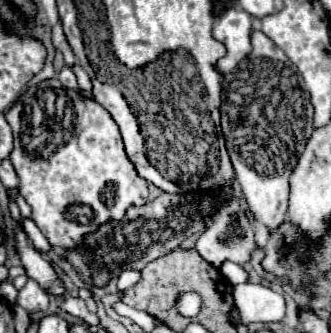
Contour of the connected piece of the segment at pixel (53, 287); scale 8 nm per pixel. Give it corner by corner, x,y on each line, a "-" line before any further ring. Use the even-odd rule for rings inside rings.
20,229
16,231
16,249
22,255
22,265
26,269
26,275
34,281
40,283
40,287
44,287
48,293
54,295
62,295
64,285
62,281
56,277
54,267
44,259
44,255
40,251
34,249
32,241
28,239
28,235

